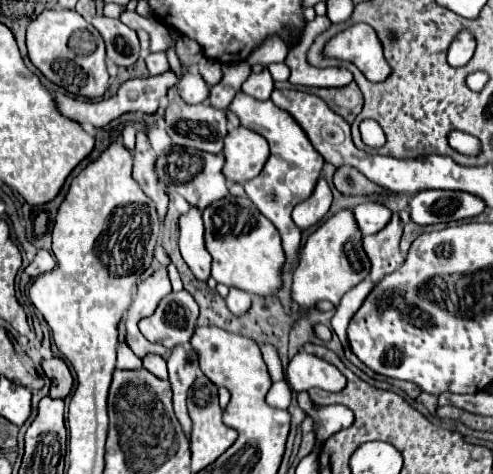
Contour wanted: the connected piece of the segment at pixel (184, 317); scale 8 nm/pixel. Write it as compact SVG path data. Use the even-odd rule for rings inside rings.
M187 291L169 293L161 299L153 315L139 321L139 329L147 341L173 349L175 345L189 343L197 315L199 307Z

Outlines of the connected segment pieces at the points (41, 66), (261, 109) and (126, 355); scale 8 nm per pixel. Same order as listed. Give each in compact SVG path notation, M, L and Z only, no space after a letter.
M49 9L27 27L27 51L31 63L57 87L73 95L97 99L107 91L109 73L101 33L73 9Z
M239 93L239 97L235 97L235 101L229 107L233 113L237 113L237 117L241 119L243 127L249 127L257 133L261 133L269 145L271 145L271 155L263 167L263 171L253 179L247 181L245 193L247 197L255 203L255 207L279 229L281 239L283 239L283 249L285 249L285 265L283 271L295 269L299 263L299 249L301 249L301 231L295 227L295 223L291 221L291 211L297 203L305 201L319 177L321 177L321 169L323 169L323 157L313 149L309 137L305 137L303 129L297 127L297 121L293 121L293 117L289 117L289 113L285 113L283 109L279 109L277 105L273 105L273 101L257 101L245 93Z
M119 341L117 345L117 367L119 369L137 369L141 367L141 359L129 349L125 341Z

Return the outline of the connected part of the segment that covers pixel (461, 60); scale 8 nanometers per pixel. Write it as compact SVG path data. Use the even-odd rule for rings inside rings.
M463 31L453 41L453 45L450 45L447 52L447 61L453 67L461 67L461 65L465 65L473 57L473 51L475 51L475 39L473 39L471 33Z

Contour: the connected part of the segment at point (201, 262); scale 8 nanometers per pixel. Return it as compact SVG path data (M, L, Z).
M191 205L189 211L179 217L179 229L181 229L179 249L185 263L199 281L207 281L211 257L209 251L205 249L205 239L203 239L205 229L201 219L201 209Z

